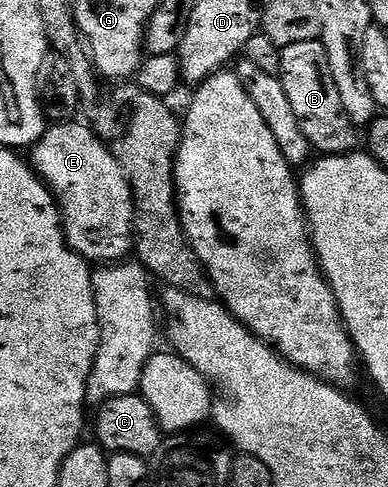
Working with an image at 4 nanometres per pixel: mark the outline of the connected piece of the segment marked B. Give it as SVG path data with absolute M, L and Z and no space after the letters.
M320 39L295 42L295 46L281 49L277 76L291 102L291 114L295 114L295 118L299 120L299 130L307 134L307 142L314 153L321 156L345 156L358 147L358 125L353 124L343 110L335 78L331 78L327 50Z

